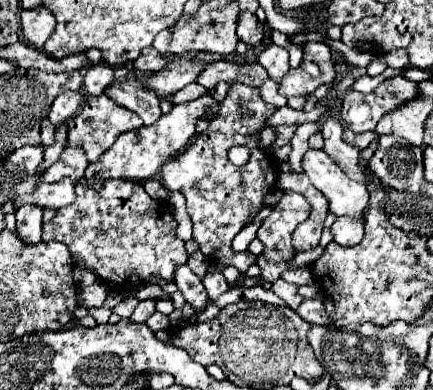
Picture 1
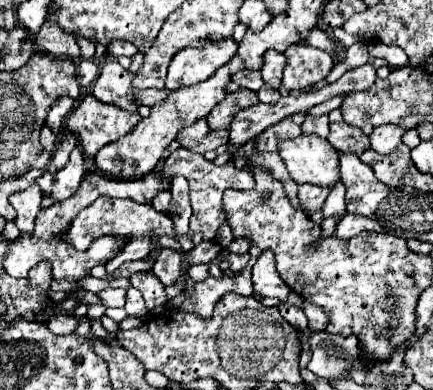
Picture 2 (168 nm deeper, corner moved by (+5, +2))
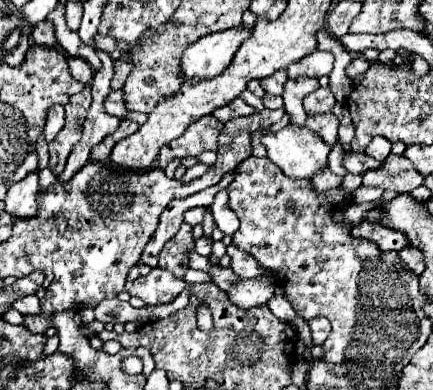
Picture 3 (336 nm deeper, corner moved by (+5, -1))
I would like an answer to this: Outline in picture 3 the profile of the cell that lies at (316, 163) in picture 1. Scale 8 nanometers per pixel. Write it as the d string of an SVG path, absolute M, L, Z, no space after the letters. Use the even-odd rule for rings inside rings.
M288 123L276 133L264 133L260 141L266 147L266 157L276 163L286 177L310 179L328 163L330 145L324 145L320 135L308 127Z

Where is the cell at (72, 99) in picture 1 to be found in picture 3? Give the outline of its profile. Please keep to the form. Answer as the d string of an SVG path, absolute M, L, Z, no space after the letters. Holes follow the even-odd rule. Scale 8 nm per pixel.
M54 105L54 107L48 109L48 115L46 115L46 127L44 127L46 141L52 143L62 127L64 127L64 107L62 105Z

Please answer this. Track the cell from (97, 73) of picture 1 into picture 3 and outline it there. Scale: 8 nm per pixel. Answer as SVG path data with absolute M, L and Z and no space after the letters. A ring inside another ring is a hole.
M68 57L68 69L72 73L72 77L84 85L90 85L92 77L94 77L94 71L92 67L84 61L84 59L78 59L78 57Z

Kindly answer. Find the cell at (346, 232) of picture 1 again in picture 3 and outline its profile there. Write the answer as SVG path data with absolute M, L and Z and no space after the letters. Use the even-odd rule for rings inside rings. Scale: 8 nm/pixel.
M362 221L352 229L352 237L362 237L368 241L374 241L382 251L400 251L408 247L408 237L396 229L388 229L378 223Z

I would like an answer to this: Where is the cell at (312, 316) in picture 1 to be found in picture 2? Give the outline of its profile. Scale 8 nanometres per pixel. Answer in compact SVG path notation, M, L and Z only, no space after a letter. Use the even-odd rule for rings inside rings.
M304 302L304 314L308 318L308 326L310 330L324 330L328 324L328 316L324 314L324 310L320 310L318 306L312 306L310 302Z

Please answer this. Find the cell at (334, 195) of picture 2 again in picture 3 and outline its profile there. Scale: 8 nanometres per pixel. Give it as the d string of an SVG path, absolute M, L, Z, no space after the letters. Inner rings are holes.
M338 143L338 145L334 145L332 147L332 151L330 151L330 155L328 155L328 169L332 171L332 173L336 173L336 175L340 175L340 177L344 177L348 171L344 169L344 165L342 165L342 145Z

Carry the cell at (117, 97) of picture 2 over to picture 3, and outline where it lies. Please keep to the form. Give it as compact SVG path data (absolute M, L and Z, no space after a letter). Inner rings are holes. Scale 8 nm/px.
M60 3L56 5L56 9L54 9L46 19L54 23L54 33L56 33L58 45L62 47L62 51L64 51L66 55L80 57L80 59L88 61L96 71L102 67L96 49L92 49L90 45L86 45L84 41L80 41L80 37L78 37L76 31L70 31L70 29L68 29L66 19L64 19L64 7L62 7Z

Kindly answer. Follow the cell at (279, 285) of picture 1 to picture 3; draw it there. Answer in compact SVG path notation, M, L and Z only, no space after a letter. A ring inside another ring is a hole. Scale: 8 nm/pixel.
M194 251L188 253L188 257L190 257L190 267L206 271L212 277L212 281L228 295L228 299L236 303L240 309L264 305L274 295L274 283L266 275L256 279L244 279L244 277L236 277L232 269L224 269L218 263L210 263L206 257Z

